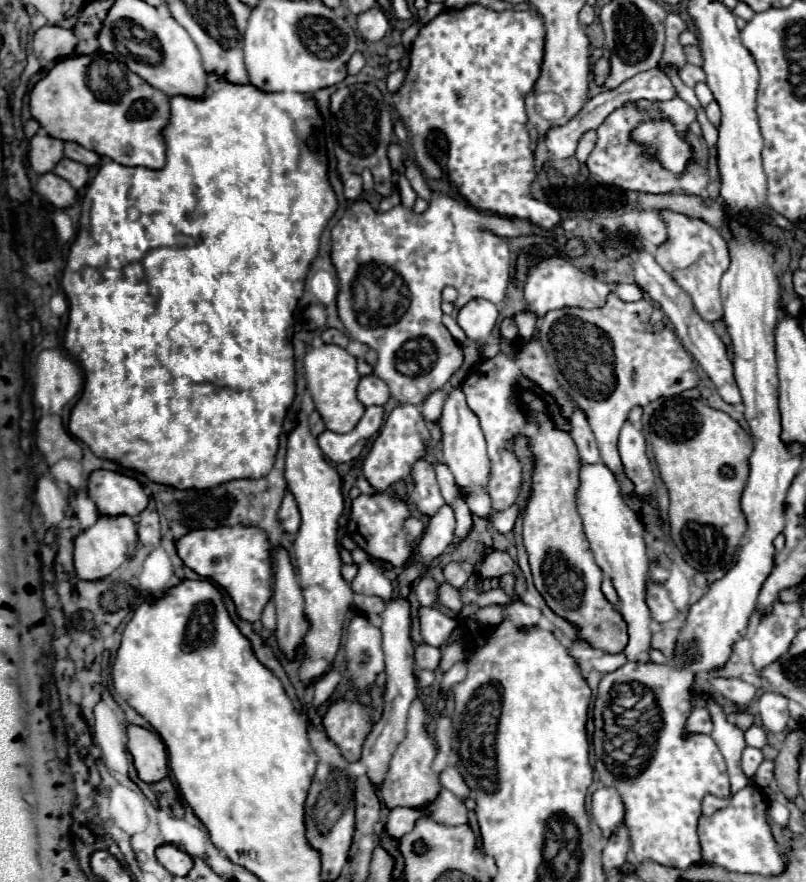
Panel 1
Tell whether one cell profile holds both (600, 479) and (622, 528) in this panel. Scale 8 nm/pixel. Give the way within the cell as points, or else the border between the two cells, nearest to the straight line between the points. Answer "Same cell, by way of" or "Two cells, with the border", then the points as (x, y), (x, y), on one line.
Same cell, by way of (608, 505)

